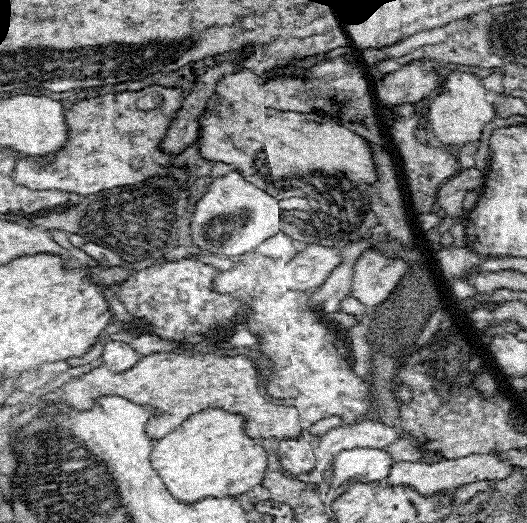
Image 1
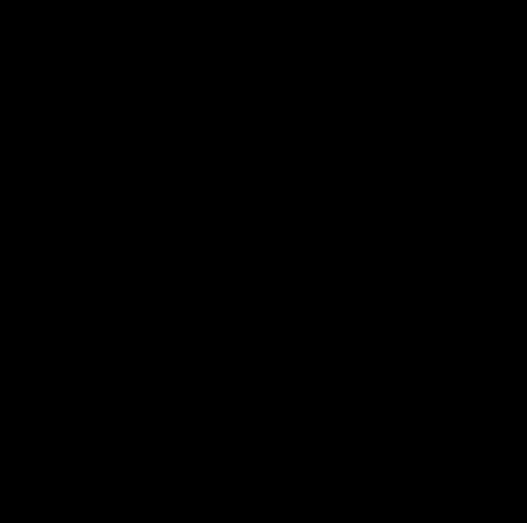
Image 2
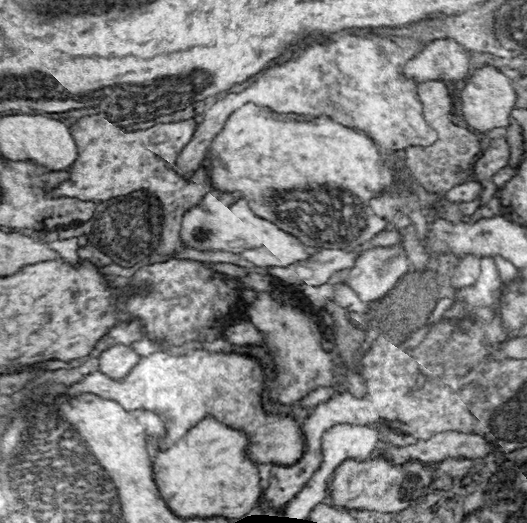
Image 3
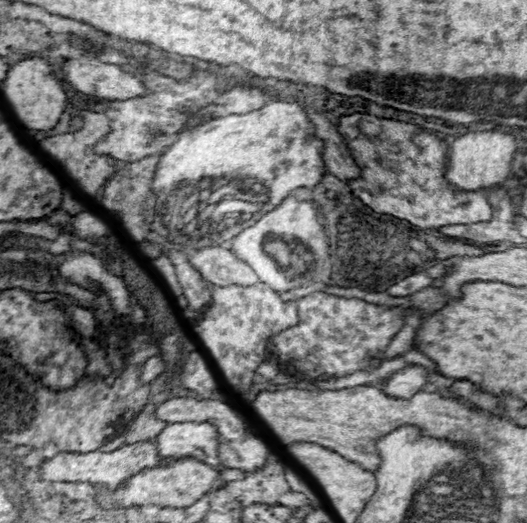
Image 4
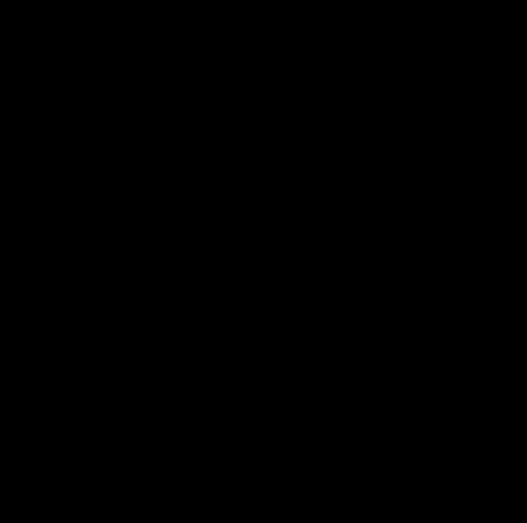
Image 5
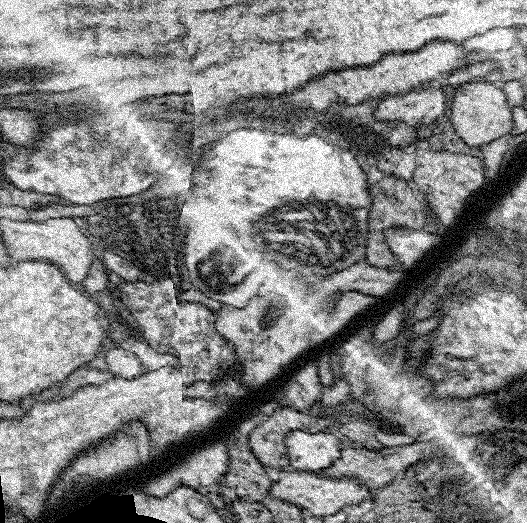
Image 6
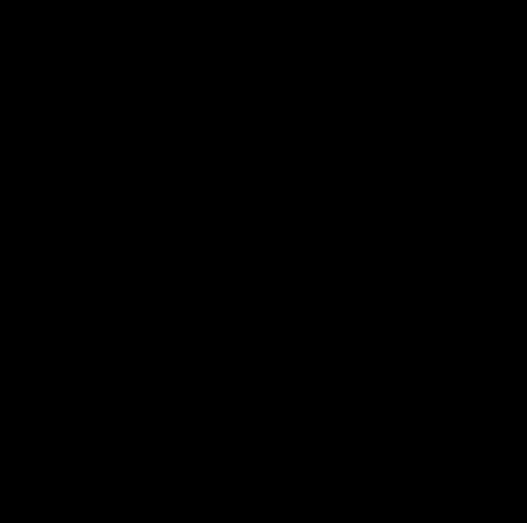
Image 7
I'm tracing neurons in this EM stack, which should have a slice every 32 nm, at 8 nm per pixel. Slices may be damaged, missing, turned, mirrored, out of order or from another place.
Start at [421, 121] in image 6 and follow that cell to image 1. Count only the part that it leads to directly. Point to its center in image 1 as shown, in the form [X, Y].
[408, 85]

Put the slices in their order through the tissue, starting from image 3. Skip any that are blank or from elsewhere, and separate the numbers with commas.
3, 1, 4, 6

